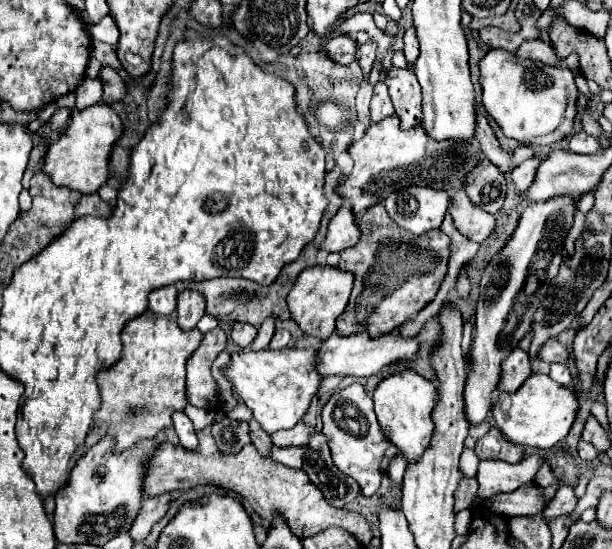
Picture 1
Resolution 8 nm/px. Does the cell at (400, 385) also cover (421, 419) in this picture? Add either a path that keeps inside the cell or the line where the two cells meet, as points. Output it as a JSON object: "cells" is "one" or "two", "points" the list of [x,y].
{"cells":"one","points":[[419,411]]}

